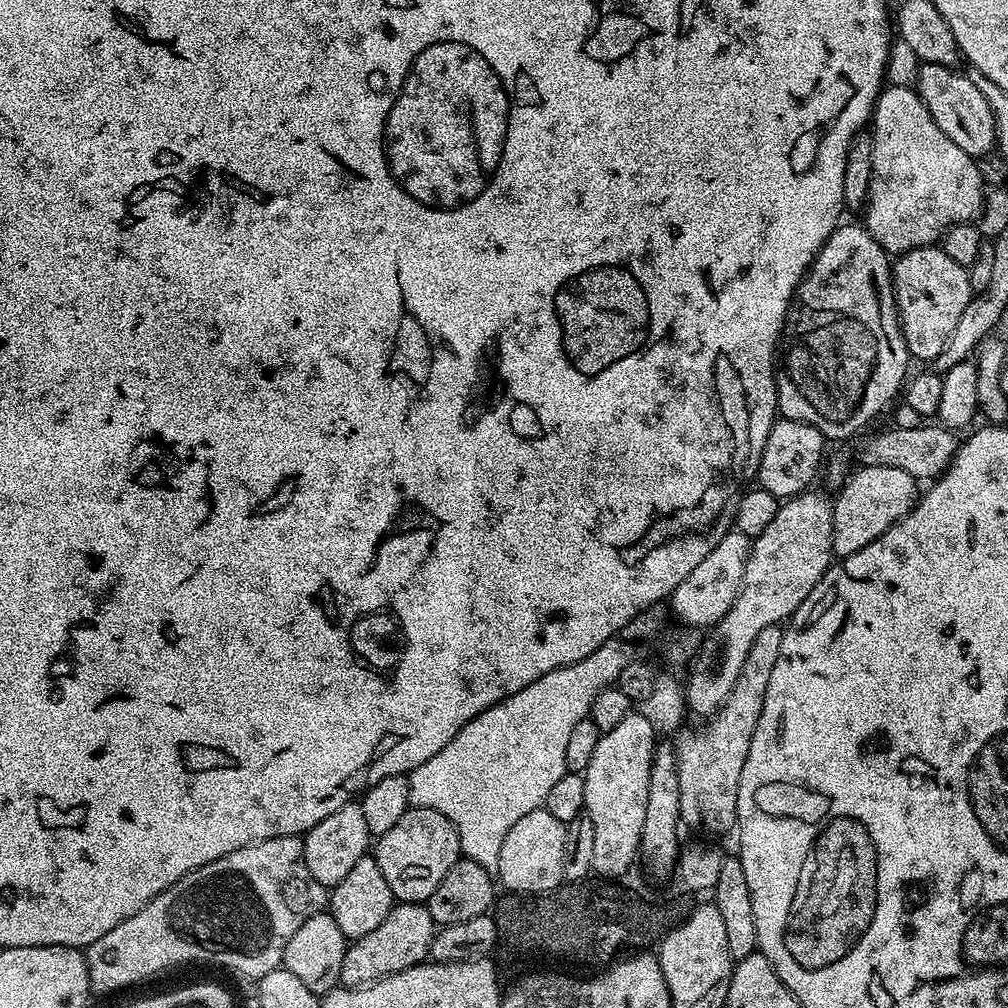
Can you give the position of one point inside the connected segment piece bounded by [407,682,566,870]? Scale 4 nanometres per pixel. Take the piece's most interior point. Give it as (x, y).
(492, 772)

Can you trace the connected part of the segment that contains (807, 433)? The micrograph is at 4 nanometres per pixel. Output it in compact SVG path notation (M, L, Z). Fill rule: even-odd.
M777 419L766 438L760 469L755 474L759 487L777 498L791 498L797 496L799 492L809 491L813 487L812 479L815 478L819 468L821 471L822 461L826 456L824 444L826 438L814 426L801 420Z

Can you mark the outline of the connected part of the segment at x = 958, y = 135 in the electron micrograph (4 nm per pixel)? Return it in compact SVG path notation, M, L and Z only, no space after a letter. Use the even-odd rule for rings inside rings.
M921 63L915 90L922 98L926 110L930 110L930 118L938 122L938 130L942 130L946 138L950 138L950 142L962 146L962 150L966 150L966 154L974 158L988 156L991 152L993 155L997 151L996 123L990 102L986 102L982 90L974 86L971 75L963 76L956 71L960 70L941 64Z

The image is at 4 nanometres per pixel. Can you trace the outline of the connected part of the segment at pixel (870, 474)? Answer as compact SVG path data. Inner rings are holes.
M894 466L861 467L860 472L853 471L843 484L839 485L837 496L832 500L832 550L837 557L843 558L870 546L890 526L894 526L907 512L916 506L918 499L918 481L906 470L894 470Z

